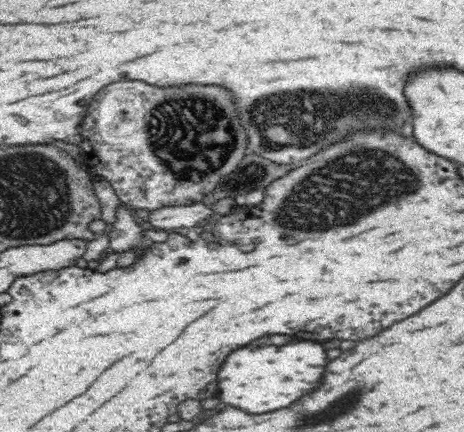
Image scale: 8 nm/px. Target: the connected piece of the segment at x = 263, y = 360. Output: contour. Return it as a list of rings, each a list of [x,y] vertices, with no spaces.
[[[296,342],[288,346],[258,346],[258,348],[236,348],[220,364],[216,374],[218,398],[222,402],[240,408],[248,414],[264,414],[272,410],[286,408],[306,390],[314,388],[312,384],[322,376],[326,364],[326,354],[320,344]]]

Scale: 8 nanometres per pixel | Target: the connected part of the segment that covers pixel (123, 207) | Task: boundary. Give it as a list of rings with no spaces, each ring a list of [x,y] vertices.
[[[121,202],[115,208],[115,221],[111,224],[109,251],[121,254],[132,246],[138,246],[141,249],[139,252],[144,252],[150,246],[150,241],[142,236],[140,230],[128,205]]]

